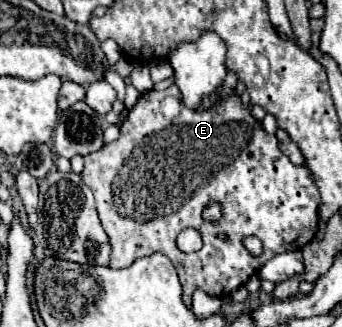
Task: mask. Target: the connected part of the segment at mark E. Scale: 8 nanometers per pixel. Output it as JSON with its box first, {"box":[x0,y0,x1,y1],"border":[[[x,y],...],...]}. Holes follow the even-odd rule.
{"box":[81,86,321,308],"border":[[[171,86],[161,92],[151,90],[141,94],[139,102],[133,106],[133,110],[129,110],[125,122],[121,124],[119,138],[85,158],[85,170],[81,178],[95,194],[101,226],[113,246],[109,266],[125,268],[153,252],[165,254],[179,272],[183,298],[191,308],[191,296],[195,290],[225,298],[243,286],[249,276],[257,274],[263,262],[275,254],[301,250],[305,244],[309,244],[315,238],[319,226],[321,196],[307,166],[293,166],[293,162],[289,162],[289,158],[279,150],[277,138],[269,136],[261,128],[261,122],[249,114],[235,92],[225,102],[217,100],[213,110],[189,110],[179,106],[177,116],[173,118],[167,118],[161,112],[161,102],[165,98],[181,100],[181,92],[177,86]],[[211,202],[217,202],[223,212],[221,220],[217,222],[205,220],[201,214]],[[185,228],[195,228],[201,234],[201,250],[185,254],[177,248],[175,238]],[[219,232],[227,234],[225,242],[215,238]],[[245,236],[257,236],[263,242],[261,256],[255,258],[245,250],[241,242]]]}

